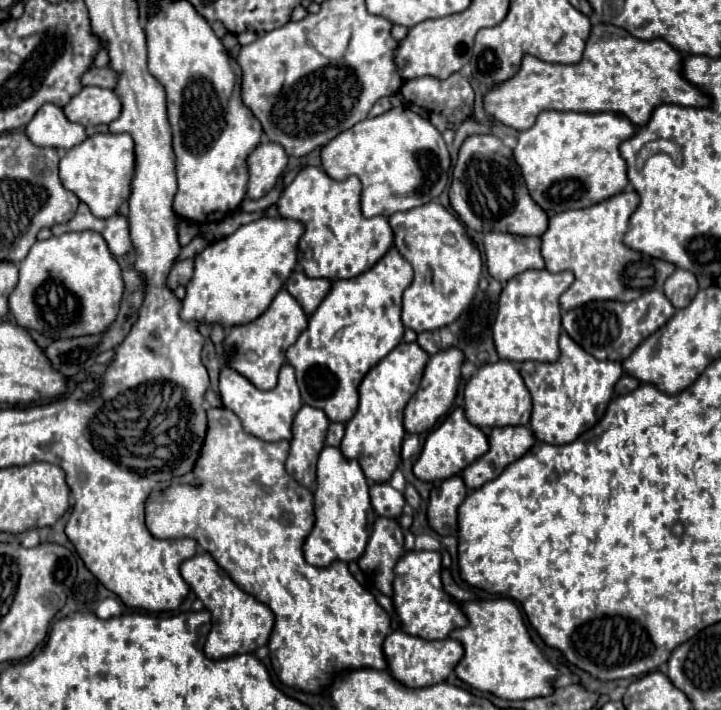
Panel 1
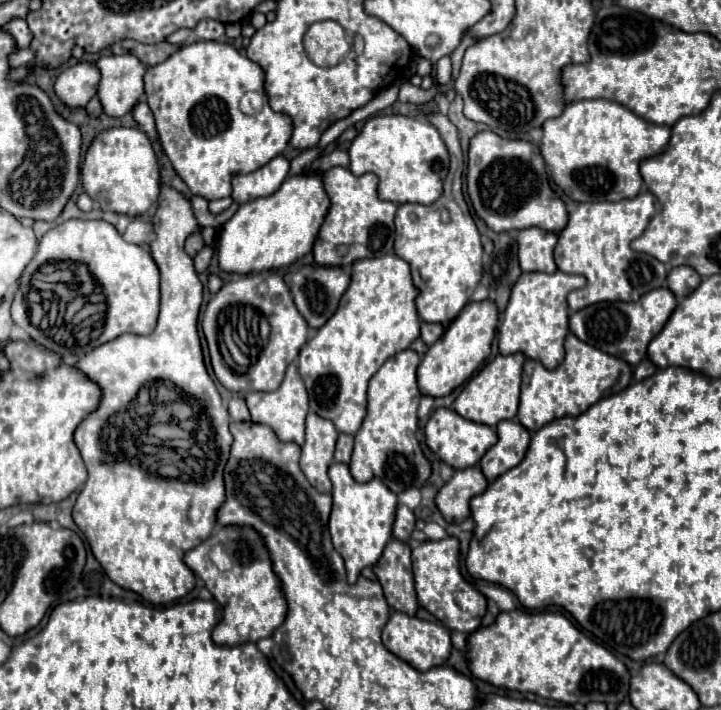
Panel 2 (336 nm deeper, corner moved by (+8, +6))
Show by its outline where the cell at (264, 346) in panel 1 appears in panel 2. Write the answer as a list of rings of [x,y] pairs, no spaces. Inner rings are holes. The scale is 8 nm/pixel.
[[[256,272],[256,274],[240,276],[238,280],[224,284],[222,290],[218,294],[214,294],[212,300],[210,300],[210,304],[206,306],[206,312],[204,312],[204,318],[202,318],[202,330],[204,330],[206,342],[208,342],[210,362],[212,362],[216,378],[220,380],[220,384],[226,390],[230,390],[230,392],[242,392],[242,394],[252,392],[252,390],[262,390],[262,392],[276,390],[282,384],[286,366],[298,356],[298,350],[308,340],[308,324],[300,316],[300,312],[296,310],[296,304],[292,300],[290,292],[288,292],[288,286],[286,286],[284,278],[280,274],[274,274],[274,272]],[[230,304],[244,304],[244,308],[252,308],[252,312],[262,314],[268,320],[268,324],[270,324],[270,336],[268,336],[266,344],[260,344],[258,338],[254,338],[254,336],[258,336],[258,332],[254,332],[250,328],[248,338],[250,338],[250,348],[252,348],[250,350],[252,364],[248,366],[248,370],[244,370],[240,374],[234,372],[222,360],[222,354],[220,354],[220,348],[218,348],[218,316]]]

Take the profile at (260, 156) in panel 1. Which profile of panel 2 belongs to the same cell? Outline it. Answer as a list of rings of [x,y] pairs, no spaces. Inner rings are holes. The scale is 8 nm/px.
[[[284,156],[272,158],[266,166],[250,174],[238,174],[232,178],[232,200],[238,204],[250,202],[254,198],[274,194],[284,178],[288,176],[288,160]]]

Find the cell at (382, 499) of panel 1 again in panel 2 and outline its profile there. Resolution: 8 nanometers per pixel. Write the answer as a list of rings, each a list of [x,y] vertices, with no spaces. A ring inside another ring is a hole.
[[[398,504],[398,508],[396,508],[396,520],[394,520],[394,528],[392,528],[394,538],[398,538],[402,542],[408,542],[410,532],[414,530],[414,520],[416,518],[414,518],[412,510],[408,506],[404,506],[404,504]]]

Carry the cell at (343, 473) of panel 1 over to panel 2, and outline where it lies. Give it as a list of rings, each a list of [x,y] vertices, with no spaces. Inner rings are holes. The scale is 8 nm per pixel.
[[[332,464],[328,468],[328,476],[332,480],[332,512],[328,520],[328,530],[332,536],[332,544],[336,552],[340,552],[344,564],[348,582],[354,584],[360,570],[364,566],[372,566],[380,556],[388,540],[392,540],[392,522],[398,498],[382,484],[382,480],[368,480],[364,484],[356,482],[346,464]]]

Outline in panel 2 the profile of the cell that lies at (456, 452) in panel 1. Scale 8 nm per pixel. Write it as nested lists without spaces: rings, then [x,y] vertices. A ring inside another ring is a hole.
[[[438,408],[430,416],[430,420],[428,420],[426,428],[424,428],[424,434],[426,434],[426,446],[442,462],[452,466],[454,470],[474,466],[484,456],[484,452],[496,442],[496,430],[494,428],[490,428],[486,424],[476,424],[472,420],[466,420],[466,418],[462,418],[458,412],[450,410],[450,408]]]

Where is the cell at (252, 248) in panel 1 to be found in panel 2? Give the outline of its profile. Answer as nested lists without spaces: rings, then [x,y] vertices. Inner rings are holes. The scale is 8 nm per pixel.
[[[300,174],[290,176],[284,180],[280,190],[270,196],[250,200],[238,208],[238,212],[224,224],[222,234],[218,238],[218,264],[220,270],[228,274],[248,274],[248,272],[262,272],[274,270],[282,266],[290,266],[294,260],[302,258],[312,250],[314,238],[320,230],[320,224],[328,212],[330,200],[322,188],[322,180],[318,174]]]

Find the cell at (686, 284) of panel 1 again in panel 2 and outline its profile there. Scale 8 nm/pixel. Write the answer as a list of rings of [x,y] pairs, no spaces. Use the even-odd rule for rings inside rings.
[[[678,266],[668,272],[668,288],[674,292],[676,300],[684,300],[700,284],[700,274],[688,266]]]

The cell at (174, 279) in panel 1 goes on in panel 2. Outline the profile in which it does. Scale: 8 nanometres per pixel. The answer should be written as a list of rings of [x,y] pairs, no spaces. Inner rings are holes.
[[[198,234],[190,236],[190,238],[186,240],[186,246],[184,246],[184,250],[186,250],[186,254],[188,254],[190,258],[194,258],[196,252],[200,252],[202,248],[204,248],[204,240],[202,240]]]

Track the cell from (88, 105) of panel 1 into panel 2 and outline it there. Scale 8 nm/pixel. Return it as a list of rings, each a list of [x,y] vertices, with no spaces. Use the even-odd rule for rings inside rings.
[[[132,54],[102,56],[96,60],[100,70],[98,98],[108,116],[124,116],[144,94],[146,66]]]

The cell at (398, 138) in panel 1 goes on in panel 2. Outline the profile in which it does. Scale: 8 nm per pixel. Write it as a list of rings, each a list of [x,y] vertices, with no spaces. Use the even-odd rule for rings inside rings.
[[[374,116],[352,140],[348,170],[354,176],[372,172],[380,178],[378,198],[394,204],[434,204],[442,194],[442,182],[448,174],[448,150],[438,130],[414,116]]]

